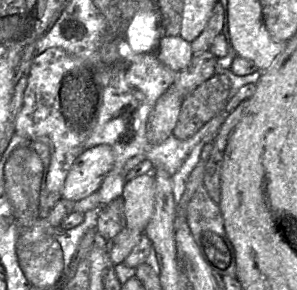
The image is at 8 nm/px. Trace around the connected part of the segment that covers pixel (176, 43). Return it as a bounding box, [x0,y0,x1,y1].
[155,35,193,73]

